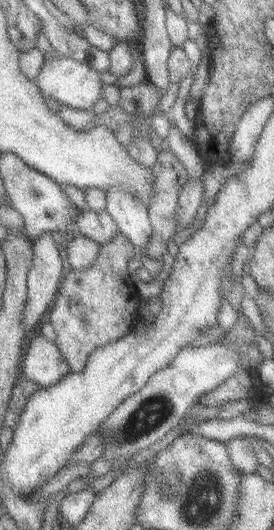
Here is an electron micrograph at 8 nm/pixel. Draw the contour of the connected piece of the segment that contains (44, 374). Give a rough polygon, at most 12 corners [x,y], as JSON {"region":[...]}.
{"region":[[39,333],[25,343],[19,369],[43,389],[70,372]]}

